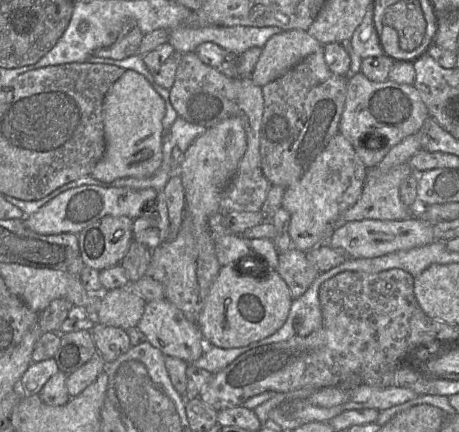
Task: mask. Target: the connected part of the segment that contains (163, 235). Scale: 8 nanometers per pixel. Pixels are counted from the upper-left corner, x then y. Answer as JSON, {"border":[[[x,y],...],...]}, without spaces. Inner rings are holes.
{"border":[[[163,192],[144,209],[145,214],[133,220],[133,241],[153,250],[169,237],[169,216]]]}

